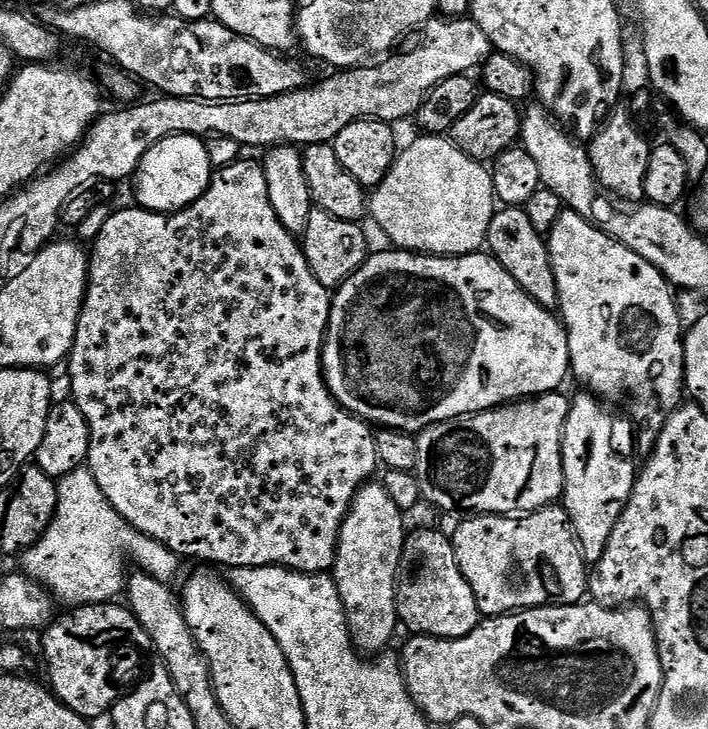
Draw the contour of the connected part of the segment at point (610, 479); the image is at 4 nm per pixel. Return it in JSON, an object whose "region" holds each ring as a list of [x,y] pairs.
{"region":[[[591,394],[580,395],[584,396],[571,397],[562,434],[562,466],[564,467],[562,506],[568,512],[568,520],[572,524],[572,531],[576,533],[576,541],[580,544],[580,552],[584,555],[585,564],[594,566],[602,558],[606,550],[606,542],[610,542],[610,534],[614,534],[614,526],[636,484],[638,468],[622,453],[616,452],[615,418],[600,405],[603,403],[597,397]]]}

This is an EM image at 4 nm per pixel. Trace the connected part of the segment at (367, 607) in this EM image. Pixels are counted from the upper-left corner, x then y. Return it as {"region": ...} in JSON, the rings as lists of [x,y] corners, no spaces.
{"region":[[[369,482],[358,490],[354,502],[344,519],[340,531],[340,541],[336,547],[336,567],[334,579],[338,586],[338,594],[342,598],[344,617],[348,623],[348,633],[352,645],[361,654],[380,654],[392,640],[392,635],[398,629],[396,614],[396,579],[400,576],[400,559],[404,549],[405,513],[398,506],[394,506],[394,498],[386,494],[383,483]]]}

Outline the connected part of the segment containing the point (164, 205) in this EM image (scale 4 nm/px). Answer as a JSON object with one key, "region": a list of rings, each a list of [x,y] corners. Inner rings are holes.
{"region":[[[171,136],[156,143],[143,156],[137,173],[137,203],[152,212],[171,214],[193,204],[209,186],[214,169],[209,160],[207,143],[195,136]]]}

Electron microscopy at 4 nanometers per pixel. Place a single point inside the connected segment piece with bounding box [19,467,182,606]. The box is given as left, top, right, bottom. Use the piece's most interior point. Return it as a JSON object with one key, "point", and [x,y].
{"point":[81,558]}

